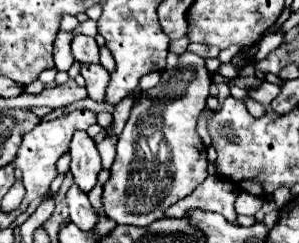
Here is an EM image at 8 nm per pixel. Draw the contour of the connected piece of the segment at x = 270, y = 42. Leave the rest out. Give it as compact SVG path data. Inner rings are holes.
M279 31L263 37L261 43L259 43L259 51L257 51L251 59L253 59L253 61L263 61L263 59L265 59L271 51L275 51L281 43L283 43L283 33L279 33Z

